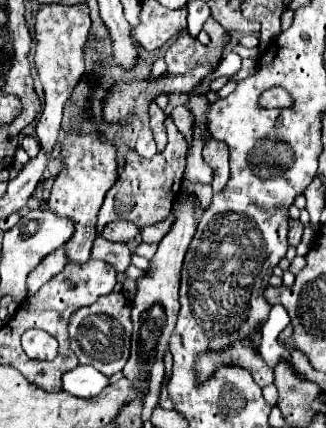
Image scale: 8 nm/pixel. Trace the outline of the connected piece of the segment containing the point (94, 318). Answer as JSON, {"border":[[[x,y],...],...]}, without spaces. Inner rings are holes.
{"border":[[[109,293],[99,299],[99,303],[91,307],[81,307],[69,319],[69,337],[71,349],[79,357],[81,365],[91,365],[103,375],[119,373],[127,359],[131,347],[131,303],[117,301],[115,293]]]}

